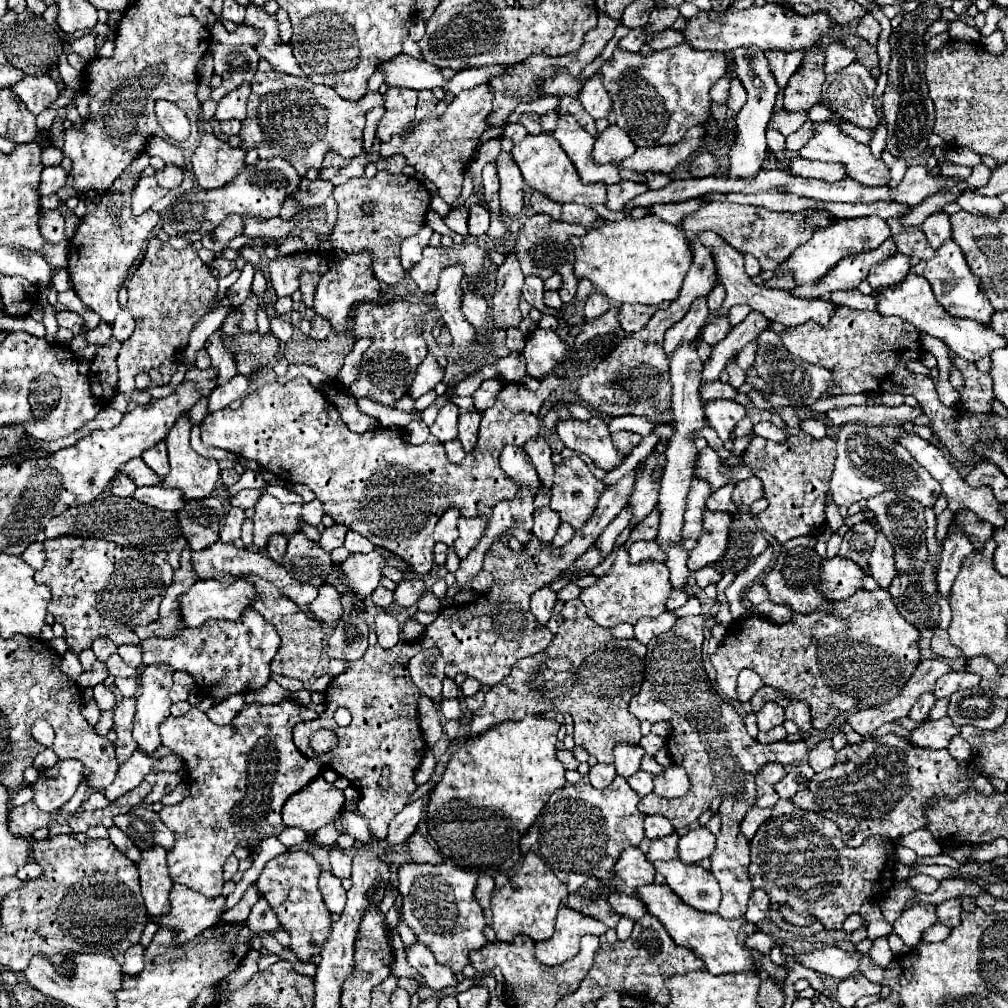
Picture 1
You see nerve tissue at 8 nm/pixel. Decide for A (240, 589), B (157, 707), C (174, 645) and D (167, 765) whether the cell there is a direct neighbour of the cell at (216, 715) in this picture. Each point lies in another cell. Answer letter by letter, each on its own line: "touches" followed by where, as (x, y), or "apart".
A: apart
B: apart
C: touches (229, 695)
D: apart

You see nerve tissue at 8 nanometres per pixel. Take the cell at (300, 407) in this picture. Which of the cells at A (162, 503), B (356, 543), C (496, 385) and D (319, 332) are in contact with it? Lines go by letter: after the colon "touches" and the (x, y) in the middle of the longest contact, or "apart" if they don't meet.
A: apart
B: touches (364, 536)
C: touches (496, 399)
D: apart

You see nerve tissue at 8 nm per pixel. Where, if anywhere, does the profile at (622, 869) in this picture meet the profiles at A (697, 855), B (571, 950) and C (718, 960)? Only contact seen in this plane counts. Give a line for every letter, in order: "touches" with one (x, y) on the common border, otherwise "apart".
A: apart
B: apart
C: touches (642, 886)

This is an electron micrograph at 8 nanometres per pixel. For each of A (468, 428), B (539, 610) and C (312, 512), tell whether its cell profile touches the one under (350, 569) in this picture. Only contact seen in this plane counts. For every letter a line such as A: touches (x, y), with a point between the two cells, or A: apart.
A: apart
B: apart
C: apart

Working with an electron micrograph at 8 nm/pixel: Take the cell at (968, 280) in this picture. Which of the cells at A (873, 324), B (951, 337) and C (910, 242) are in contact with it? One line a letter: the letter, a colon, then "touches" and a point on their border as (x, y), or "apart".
A: apart
B: touches (942, 305)
C: touches (930, 258)

